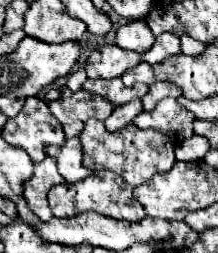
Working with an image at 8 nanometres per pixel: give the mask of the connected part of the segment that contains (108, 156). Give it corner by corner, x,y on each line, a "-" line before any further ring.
98,119
86,121
82,133
80,133
80,143
84,149
84,167
90,171
112,171
118,173
126,183
132,187
138,187
146,181
150,181
156,173
168,171
176,157
174,157
174,147
176,143
162,131
148,129
142,131
136,125
126,125
126,129
110,133
106,131
104,123

